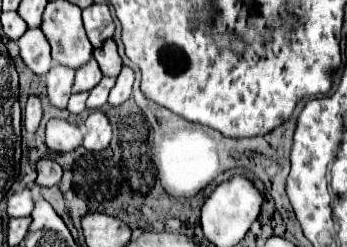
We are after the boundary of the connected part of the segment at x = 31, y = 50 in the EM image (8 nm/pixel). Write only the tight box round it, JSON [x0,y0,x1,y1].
[17,28,53,76]

